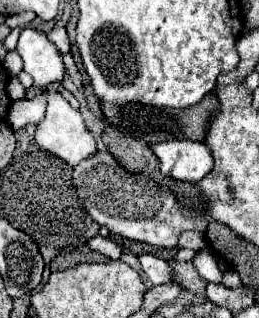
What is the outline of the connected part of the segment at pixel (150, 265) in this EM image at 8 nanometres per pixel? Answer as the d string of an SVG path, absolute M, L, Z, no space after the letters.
M142 254L140 256L140 264L142 264L142 270L144 270L146 278L154 286L174 282L174 270L166 260L162 260L158 256L152 256L152 254Z

